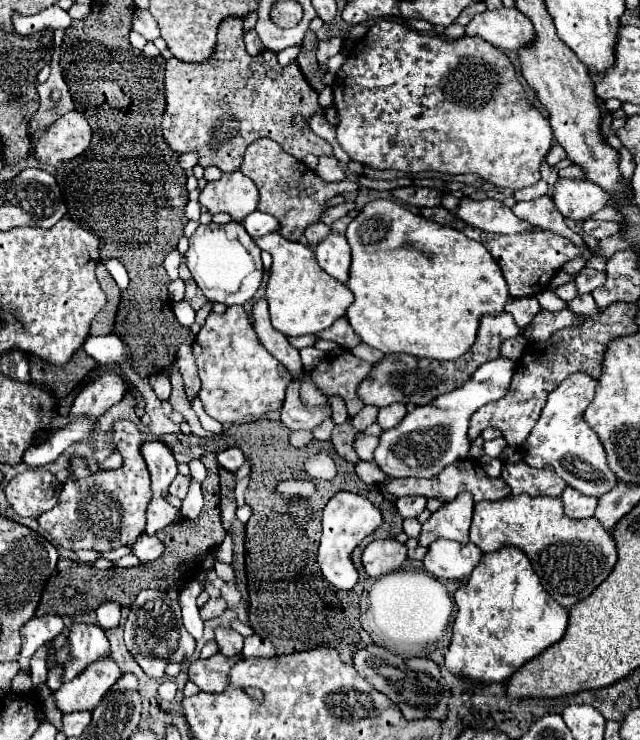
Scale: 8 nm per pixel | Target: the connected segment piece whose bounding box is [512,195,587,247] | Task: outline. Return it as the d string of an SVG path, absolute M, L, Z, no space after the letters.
M548 195L538 197L534 201L528 201L528 203L520 201L512 207L512 211L518 219L522 219L526 223L534 223L534 227L538 227L538 229L548 229L548 231L566 235L578 247L587 247L581 236L566 227L564 217L556 211L556 207Z

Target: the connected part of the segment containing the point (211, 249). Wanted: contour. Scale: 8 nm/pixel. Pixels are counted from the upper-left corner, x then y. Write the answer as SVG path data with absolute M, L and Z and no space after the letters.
M230 221L226 225L198 225L196 233L190 237L190 249L186 253L186 259L188 269L206 299L224 303L226 307L244 305L248 299L252 299L264 273L258 245L236 221Z

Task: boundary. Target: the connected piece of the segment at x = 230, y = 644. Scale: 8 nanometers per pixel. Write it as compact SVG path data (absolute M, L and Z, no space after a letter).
M218 627L214 633L216 633L214 641L218 643L218 649L222 655L226 655L226 657L240 655L242 645L244 645L244 637L240 633L236 633L230 627Z

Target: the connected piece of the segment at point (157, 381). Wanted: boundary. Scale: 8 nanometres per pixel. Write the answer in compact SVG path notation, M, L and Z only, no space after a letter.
M155 373L149 377L149 383L161 401L168 400L171 394L170 380L163 373Z

